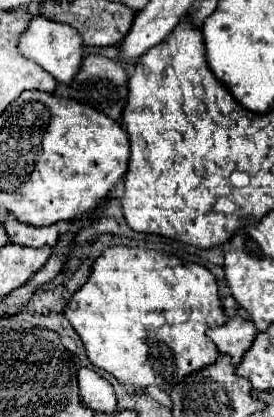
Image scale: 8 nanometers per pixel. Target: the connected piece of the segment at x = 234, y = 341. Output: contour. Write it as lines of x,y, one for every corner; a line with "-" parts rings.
229,318
225,324
217,328
209,328
207,336
213,340
217,350
221,354
231,356
231,362
237,366
241,362
241,356
249,346
253,344
257,336
257,328
251,320
245,318

